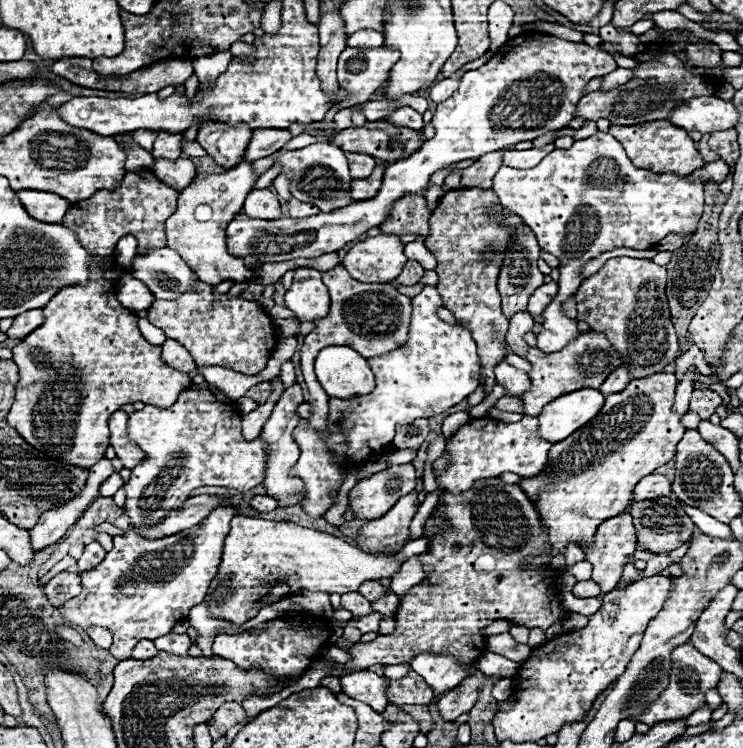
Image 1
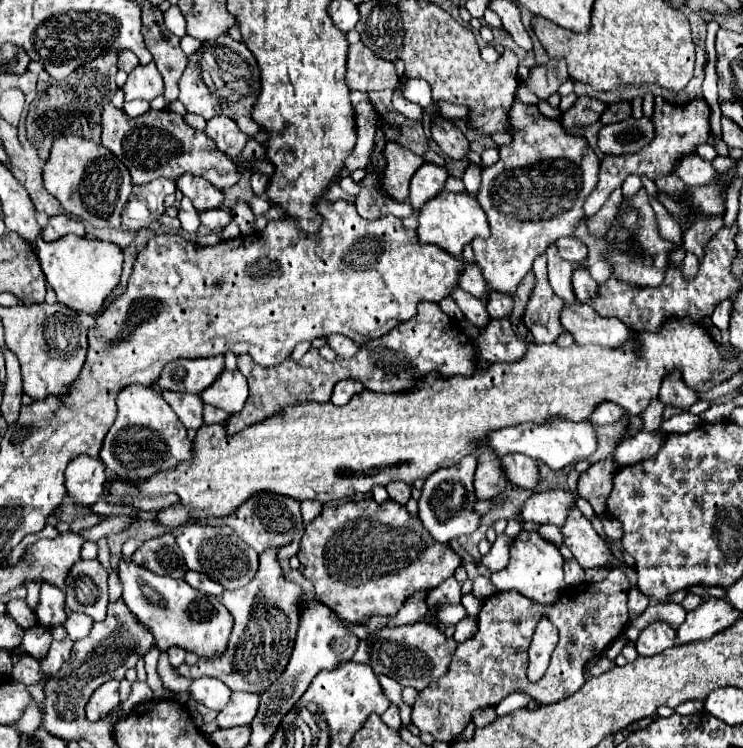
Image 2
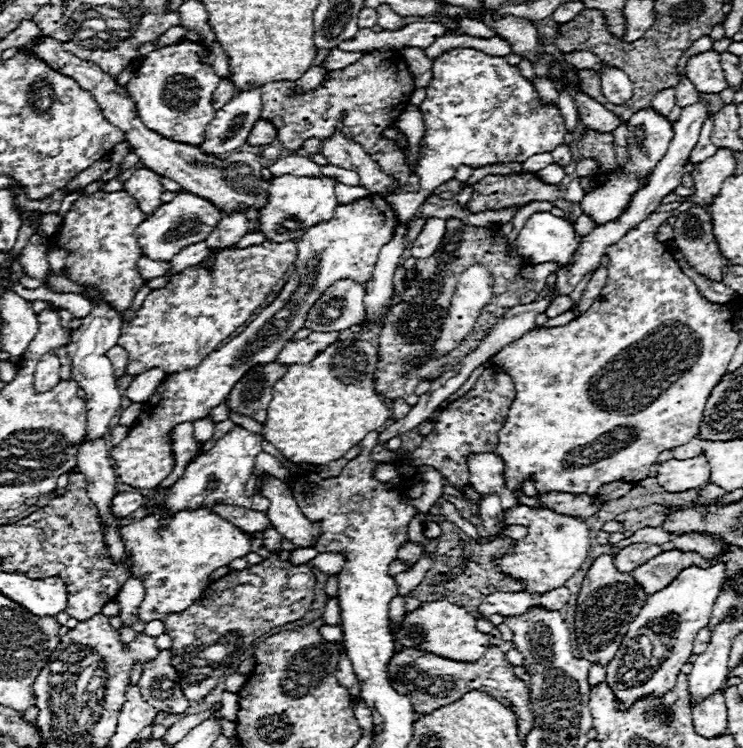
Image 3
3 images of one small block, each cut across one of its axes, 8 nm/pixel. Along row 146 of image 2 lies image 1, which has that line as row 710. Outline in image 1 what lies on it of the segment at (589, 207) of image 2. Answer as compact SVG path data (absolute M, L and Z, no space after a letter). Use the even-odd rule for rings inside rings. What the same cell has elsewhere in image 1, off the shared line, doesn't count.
M684 642L680 648L672 650L672 670L670 670L668 688L654 702L650 702L642 714L632 716L630 720L646 722L648 726L652 726L652 724L658 724L664 720L680 720L680 718L690 716L704 704L704 692L708 688L718 686L720 674L722 674L722 668L712 658L698 652L692 642Z

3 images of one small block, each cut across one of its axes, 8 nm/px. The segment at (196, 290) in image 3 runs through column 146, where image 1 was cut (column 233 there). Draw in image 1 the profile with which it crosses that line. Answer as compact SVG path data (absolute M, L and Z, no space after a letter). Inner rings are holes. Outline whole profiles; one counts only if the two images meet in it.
M194 278L192 288L176 300L154 300L152 308L148 308L148 320L162 328L168 338L184 344L198 366L224 366L246 376L260 374L278 344L272 318L258 302L240 296L230 298L228 294L216 298L216 286L198 278Z

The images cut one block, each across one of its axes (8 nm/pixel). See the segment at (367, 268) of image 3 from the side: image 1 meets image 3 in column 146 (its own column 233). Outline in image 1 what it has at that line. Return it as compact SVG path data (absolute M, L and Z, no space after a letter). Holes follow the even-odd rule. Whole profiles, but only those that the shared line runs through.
M208 382L190 384L184 388L170 408L156 408L144 406L142 410L130 414L128 418L128 436L136 442L144 452L146 458L130 470L130 480L124 482L126 490L126 514L132 518L132 526L136 524L158 524L168 516L168 512L180 508L180 504L188 498L190 490L198 486L226 486L240 492L262 484L264 470L266 470L266 450L264 442L252 440L246 442L242 436L242 414L238 410L236 400L230 400L224 392L214 388Z

